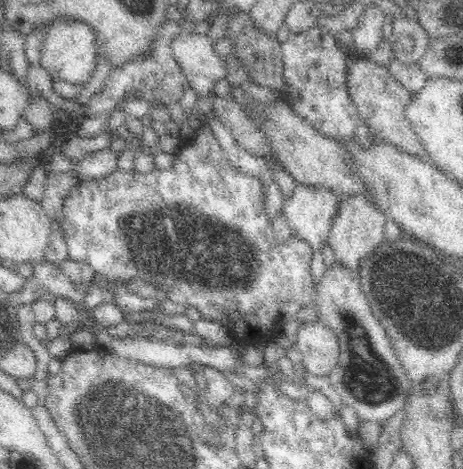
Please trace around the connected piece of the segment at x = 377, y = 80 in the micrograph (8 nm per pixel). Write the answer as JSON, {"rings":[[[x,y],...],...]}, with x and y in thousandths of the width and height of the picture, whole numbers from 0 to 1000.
{"rings":[[[765,124],[762,136],[754,136],[749,194],[754,194],[754,205],[767,220],[773,247],[799,271],[801,301],[832,299],[896,335],[905,335],[916,343],[931,343],[914,311],[905,307],[892,275],[875,258],[870,230],[879,226],[888,200],[875,188],[866,188],[866,181],[840,154],[840,145],[832,136],[808,134],[806,128]]]}

